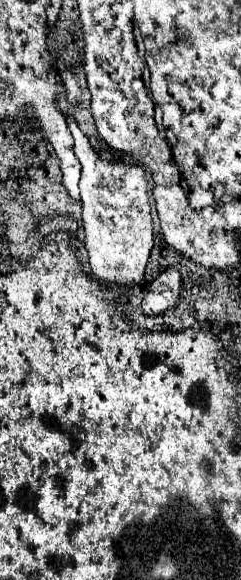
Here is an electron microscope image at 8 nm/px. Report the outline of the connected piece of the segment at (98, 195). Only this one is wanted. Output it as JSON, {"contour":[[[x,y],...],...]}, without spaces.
{"contour":[[[68,115],[68,129],[74,137],[74,153],[82,165],[82,219],[86,231],[86,251],[92,273],[106,283],[134,283],[142,281],[148,265],[150,249],[154,245],[154,229],[150,217],[148,177],[142,167],[102,161],[90,147],[76,119]]]}

